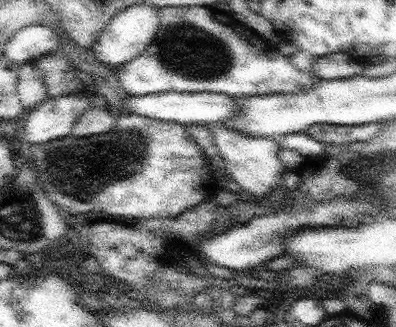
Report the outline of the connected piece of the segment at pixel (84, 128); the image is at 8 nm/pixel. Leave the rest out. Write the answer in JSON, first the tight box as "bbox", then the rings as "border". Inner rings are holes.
{"bbox":[70,104,116,139],"border":[[[97,104],[78,118],[70,135],[76,139],[101,135],[116,128],[116,124],[116,117],[106,110],[106,106]]]}

